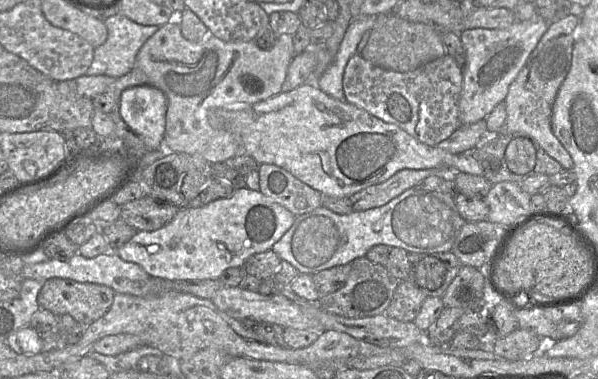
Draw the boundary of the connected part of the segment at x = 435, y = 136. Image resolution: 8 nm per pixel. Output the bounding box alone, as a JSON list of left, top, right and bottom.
[343,54,463,146]

